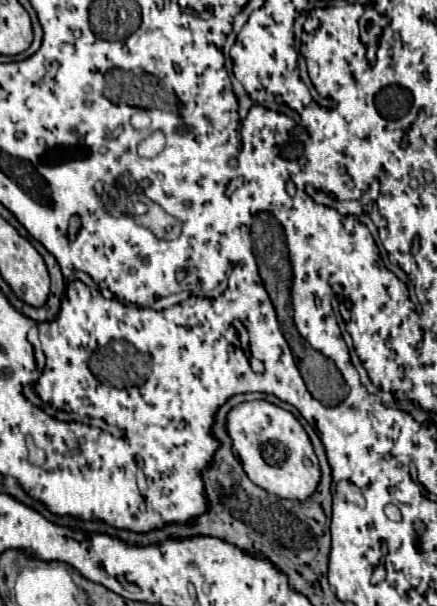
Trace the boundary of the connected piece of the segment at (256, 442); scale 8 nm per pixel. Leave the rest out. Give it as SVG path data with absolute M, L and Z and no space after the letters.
M268 401L240 403L238 407L234 407L228 413L228 433L234 441L234 445L232 445L234 455L242 461L242 467L248 473L250 481L256 483L258 487L262 487L268 493L274 493L282 499L292 499L292 501L306 501L316 491L316 487L320 483L320 463L318 463L318 457L314 453L308 433L304 431L300 421L290 411L284 411Z

